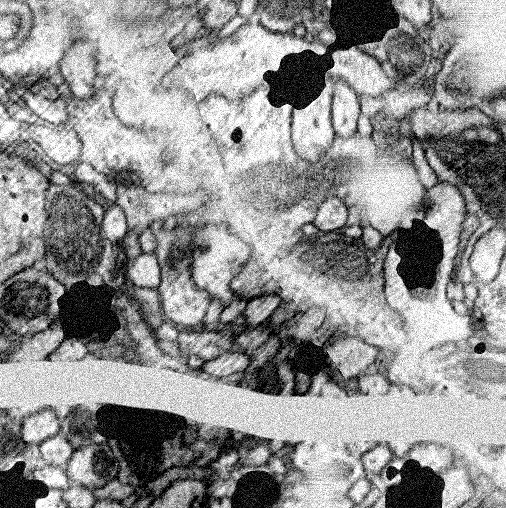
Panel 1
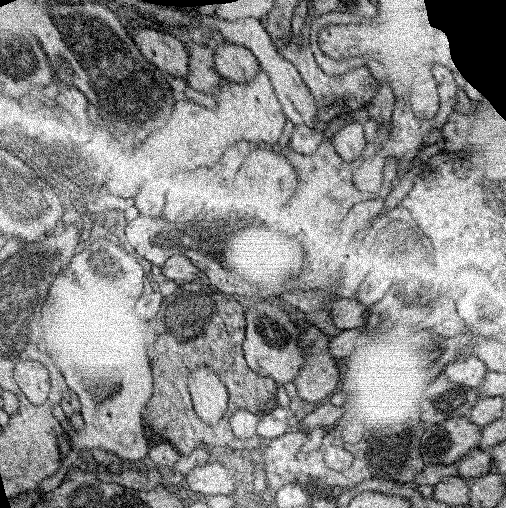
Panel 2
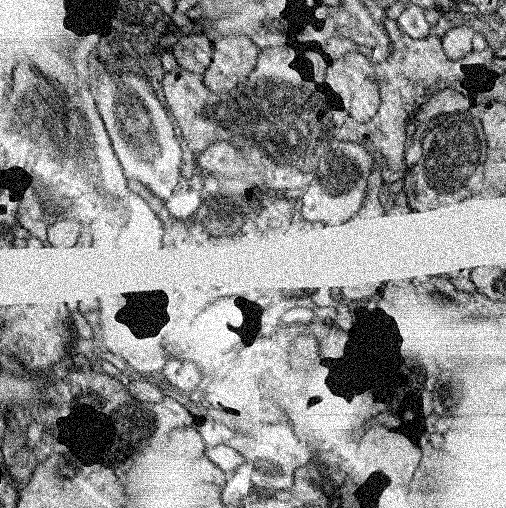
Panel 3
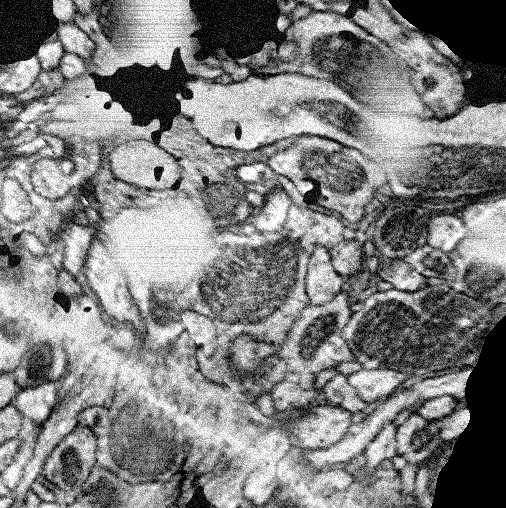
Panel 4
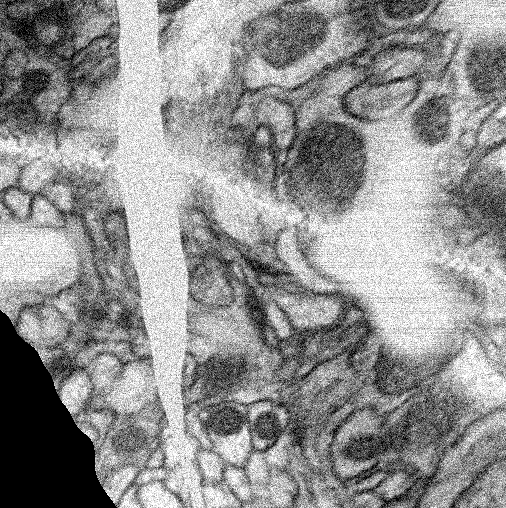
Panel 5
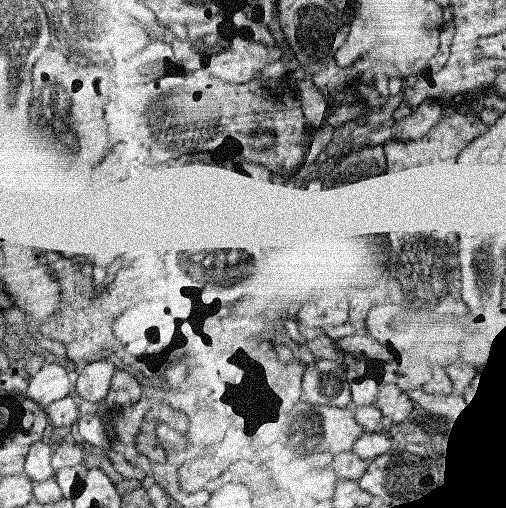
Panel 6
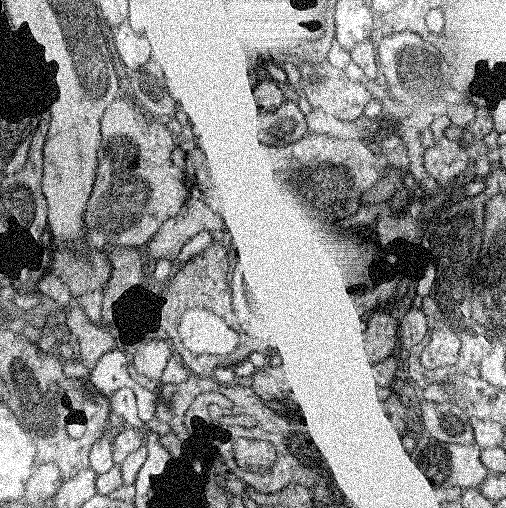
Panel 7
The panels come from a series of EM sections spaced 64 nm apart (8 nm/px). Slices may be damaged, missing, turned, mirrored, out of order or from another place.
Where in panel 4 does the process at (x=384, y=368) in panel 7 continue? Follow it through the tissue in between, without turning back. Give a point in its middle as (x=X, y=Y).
(x=74, y=237)

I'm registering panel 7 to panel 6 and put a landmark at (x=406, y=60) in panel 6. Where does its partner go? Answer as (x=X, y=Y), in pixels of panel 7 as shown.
(x=501, y=120)

